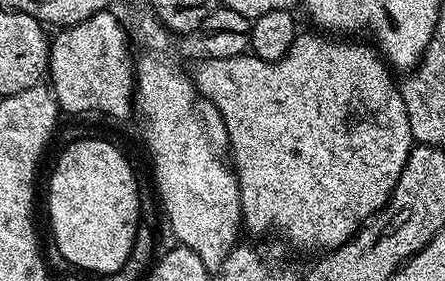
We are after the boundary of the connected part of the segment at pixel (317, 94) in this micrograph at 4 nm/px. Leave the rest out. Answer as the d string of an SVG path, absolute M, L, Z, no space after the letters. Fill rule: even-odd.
M323 33L314 34L296 34L293 45L289 45L287 52L279 59L258 59L254 53L244 53L228 59L204 58L204 63L193 71L193 78L196 92L202 98L204 95L219 110L219 115L223 118L223 127L231 138L231 155L235 158L233 170L239 181L239 200L243 210L242 226L246 230L248 227L255 235L275 230L303 251L330 253L342 243L349 242L364 222L391 200L393 189L401 177L401 169L405 169L405 161L411 152L413 140L402 93L396 81L394 83L391 80L392 68L378 50L367 41L344 41L342 38L328 37Z

